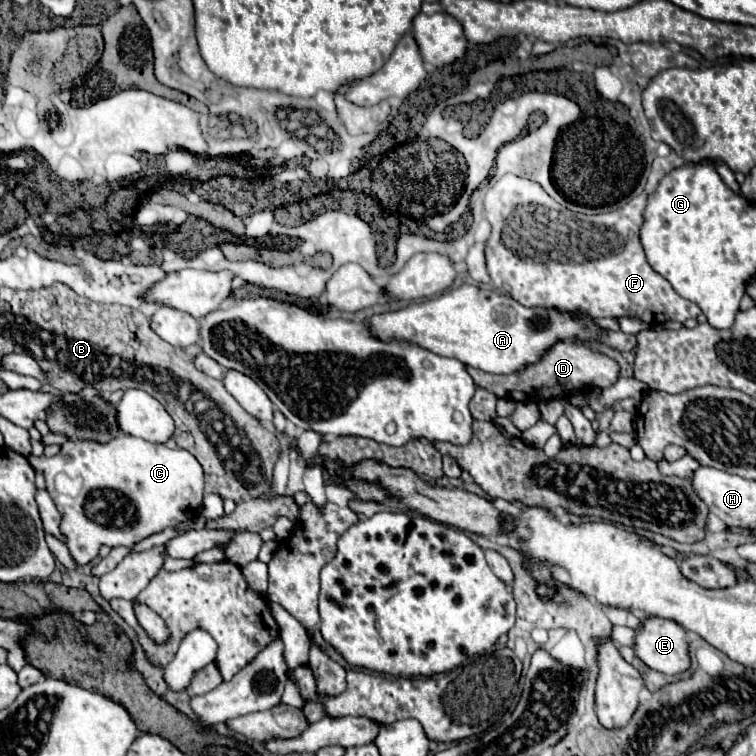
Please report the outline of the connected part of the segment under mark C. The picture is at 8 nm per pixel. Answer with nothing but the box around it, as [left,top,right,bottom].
[28,434,202,566]

